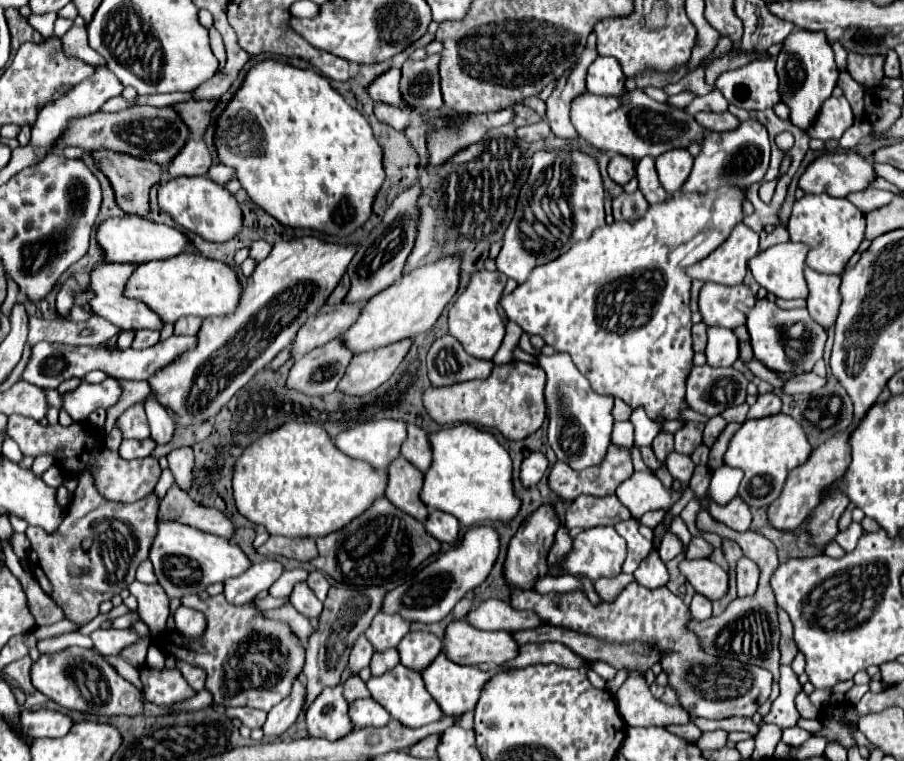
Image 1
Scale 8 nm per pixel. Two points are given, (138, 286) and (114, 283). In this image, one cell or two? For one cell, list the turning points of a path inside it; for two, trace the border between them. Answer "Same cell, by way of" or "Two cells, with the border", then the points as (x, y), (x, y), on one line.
Two cells, with the border (135, 266), (135, 271), (124, 287), (124, 295), (142, 301), (148, 309), (155, 311), (156, 315), (160, 316), (164, 325)

